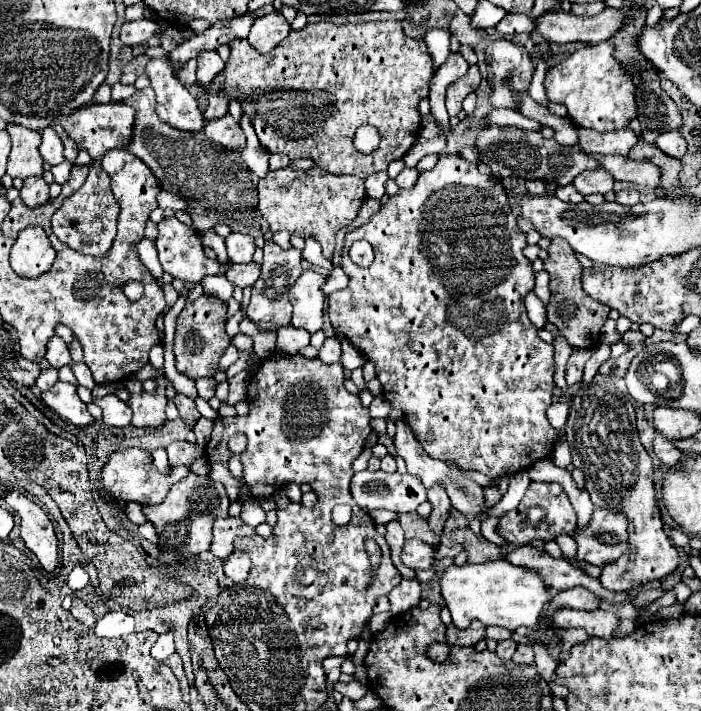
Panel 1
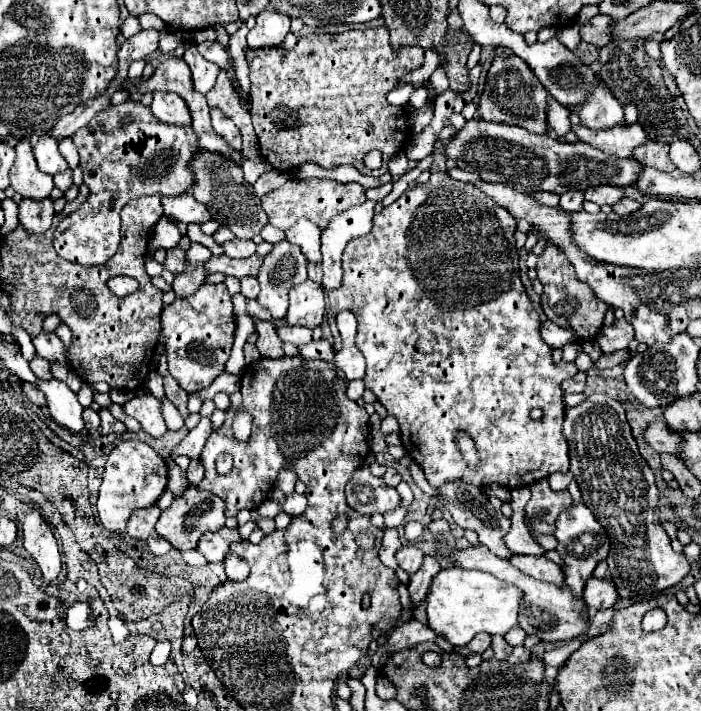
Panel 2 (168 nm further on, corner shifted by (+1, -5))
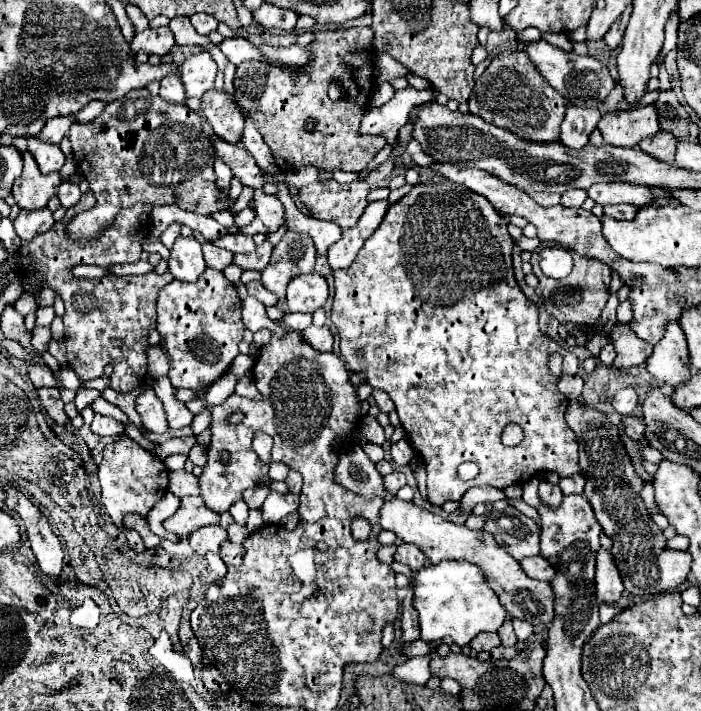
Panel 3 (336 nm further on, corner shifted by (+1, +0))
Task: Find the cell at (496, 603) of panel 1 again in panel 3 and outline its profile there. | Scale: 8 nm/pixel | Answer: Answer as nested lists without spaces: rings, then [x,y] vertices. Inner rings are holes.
[[[440,561],[436,565],[426,565],[424,569],[416,571],[412,579],[414,587],[414,599],[412,605],[420,615],[420,631],[422,631],[422,641],[440,641],[442,637],[452,637],[454,643],[460,647],[468,645],[478,633],[482,631],[498,631],[498,627],[506,619],[506,611],[498,601],[498,595],[486,585],[480,569],[476,565],[470,565],[468,561]]]

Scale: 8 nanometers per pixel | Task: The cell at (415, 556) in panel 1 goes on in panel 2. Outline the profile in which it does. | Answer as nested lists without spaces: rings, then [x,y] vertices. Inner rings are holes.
[[[402,546],[398,552],[396,552],[396,560],[398,560],[398,566],[402,570],[406,570],[408,574],[414,574],[420,564],[422,564],[422,550],[418,550],[416,546]]]

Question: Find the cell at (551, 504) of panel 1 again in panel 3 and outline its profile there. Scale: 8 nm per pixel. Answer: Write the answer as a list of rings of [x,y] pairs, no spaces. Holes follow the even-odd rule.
[[[546,479],[540,481],[540,499],[552,507],[558,507],[560,501],[562,501],[564,495],[560,495],[560,487],[558,485],[552,485],[548,483]]]

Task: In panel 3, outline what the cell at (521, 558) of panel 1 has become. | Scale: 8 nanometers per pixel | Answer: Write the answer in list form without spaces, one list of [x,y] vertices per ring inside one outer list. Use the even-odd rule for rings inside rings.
[[[526,557],[524,561],[520,561],[522,569],[528,573],[528,577],[532,579],[540,579],[540,581],[552,581],[554,577],[554,569],[552,565],[544,559],[544,557]]]

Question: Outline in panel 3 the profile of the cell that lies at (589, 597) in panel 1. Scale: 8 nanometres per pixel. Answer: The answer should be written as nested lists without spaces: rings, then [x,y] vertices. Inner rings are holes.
[[[598,549],[596,553],[596,597],[602,603],[616,603],[624,591],[618,567],[614,557],[606,549]]]

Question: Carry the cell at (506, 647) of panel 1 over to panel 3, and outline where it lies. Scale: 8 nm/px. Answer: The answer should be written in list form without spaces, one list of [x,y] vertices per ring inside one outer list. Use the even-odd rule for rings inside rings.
[[[508,617],[508,619],[504,621],[504,625],[498,629],[498,635],[500,635],[500,639],[502,639],[502,645],[516,645],[516,643],[518,643],[516,633],[514,633],[514,629],[512,629],[512,619],[510,619],[510,617]]]

